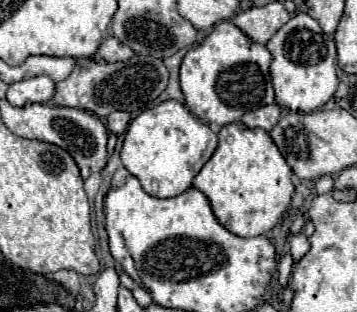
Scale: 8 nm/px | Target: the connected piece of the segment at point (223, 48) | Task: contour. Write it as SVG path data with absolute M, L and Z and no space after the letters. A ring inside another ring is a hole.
M223 20L213 26L213 32L197 46L193 46L183 62L179 72L179 86L185 96L189 110L203 120L205 124L225 126L237 122L247 110L257 110L275 102L269 64L271 52L251 42L233 22Z

